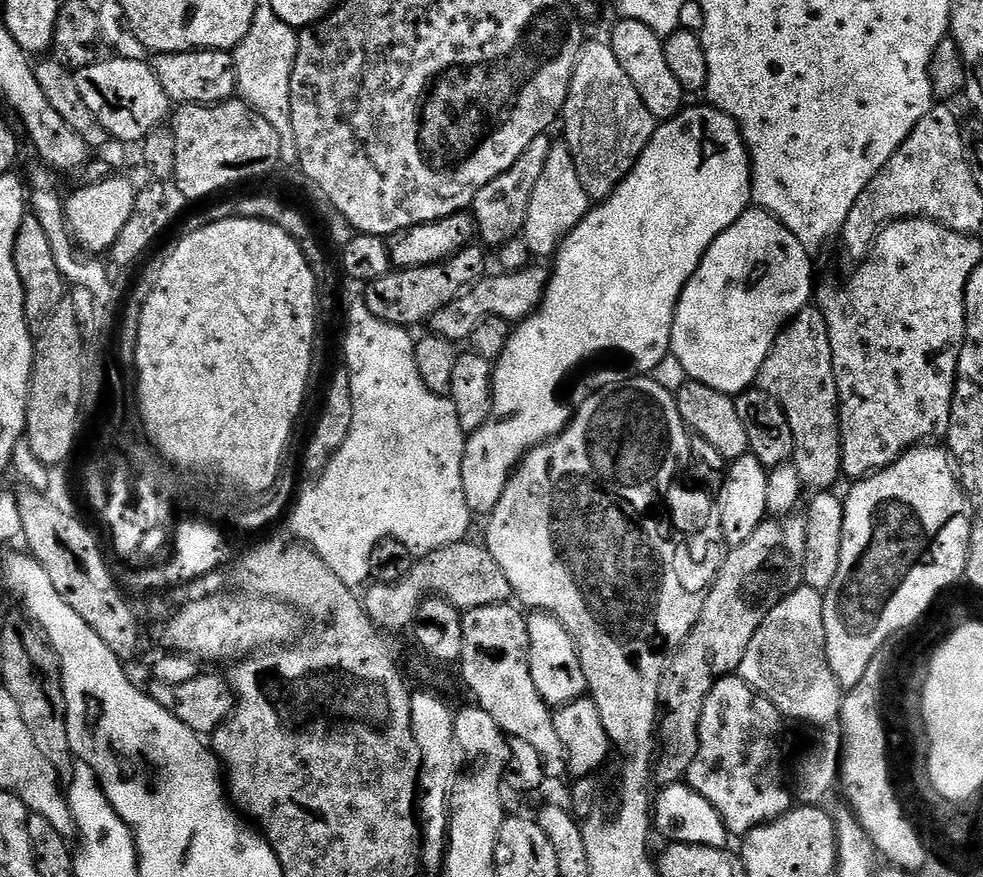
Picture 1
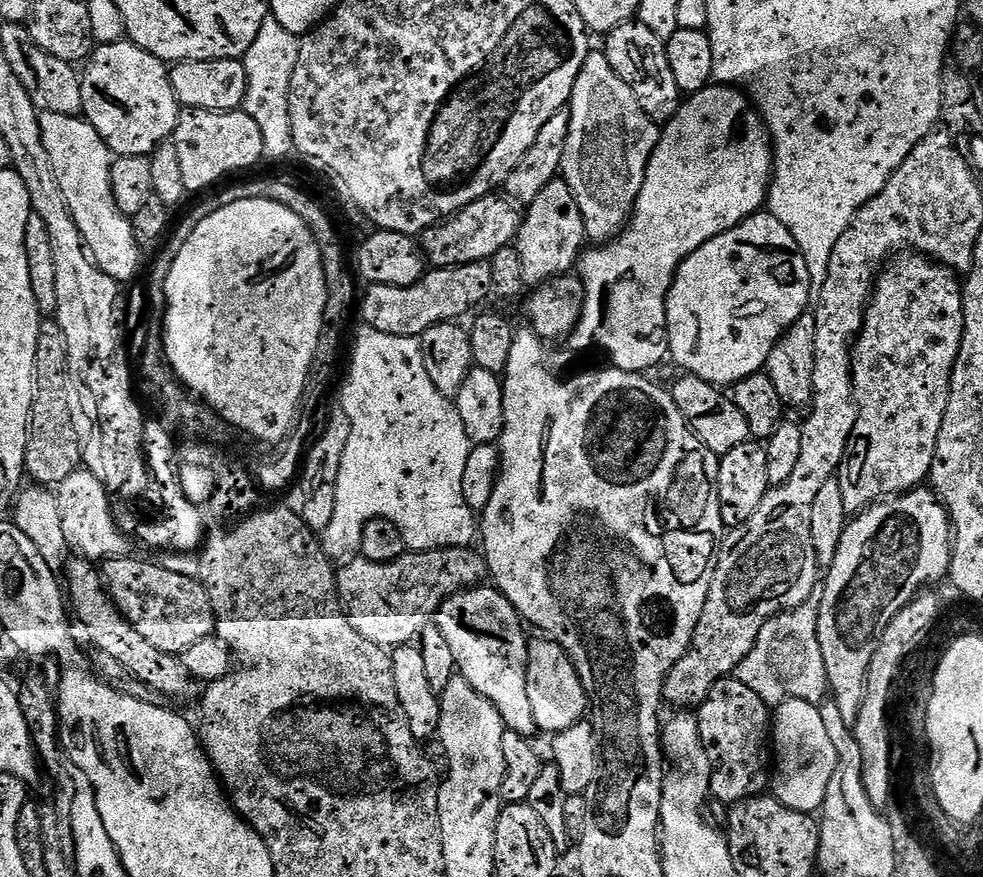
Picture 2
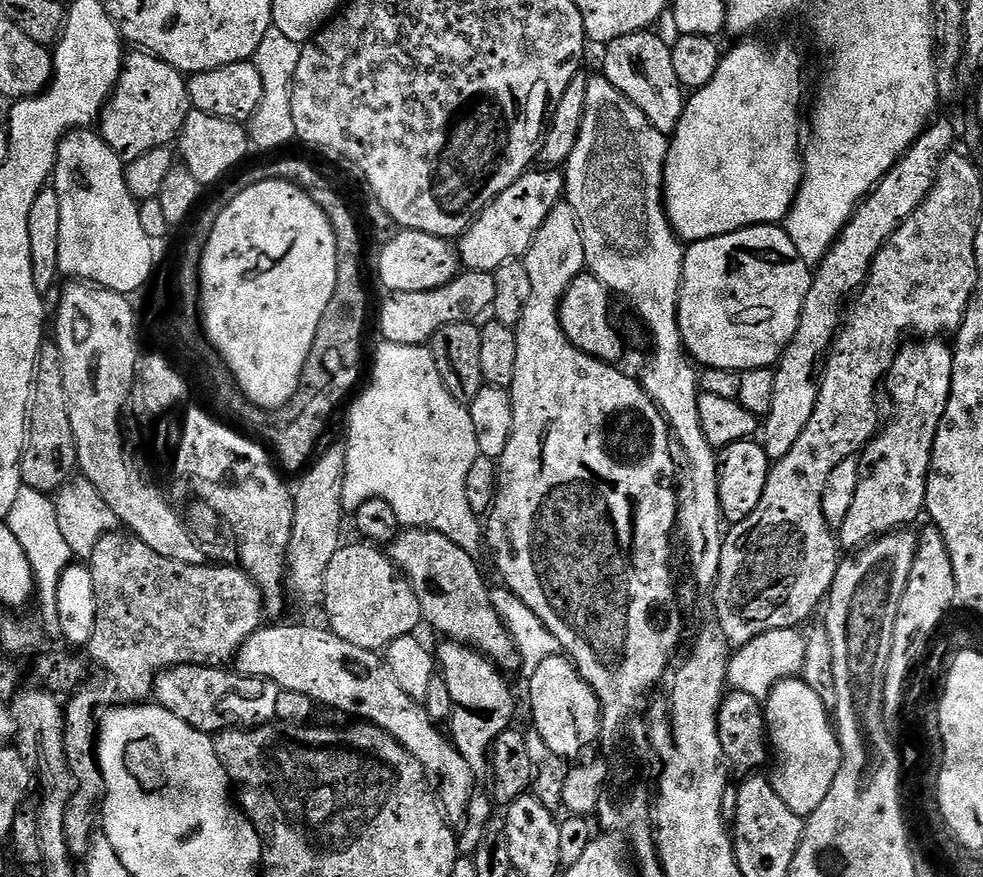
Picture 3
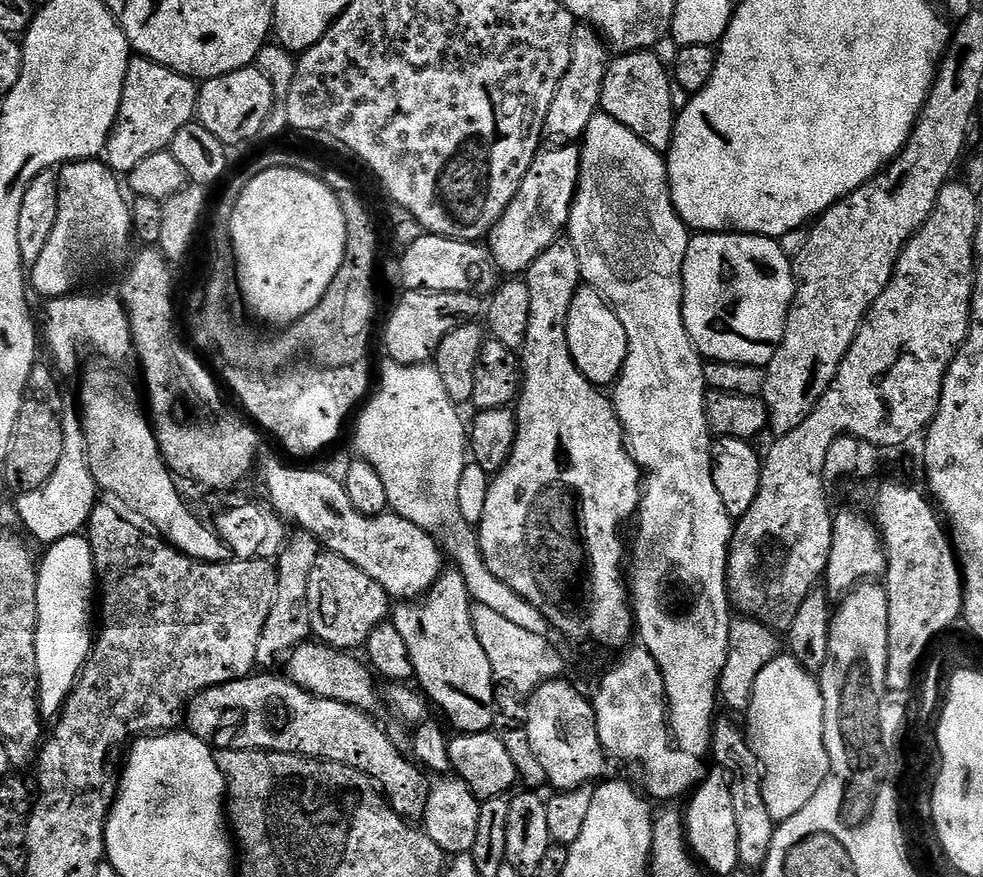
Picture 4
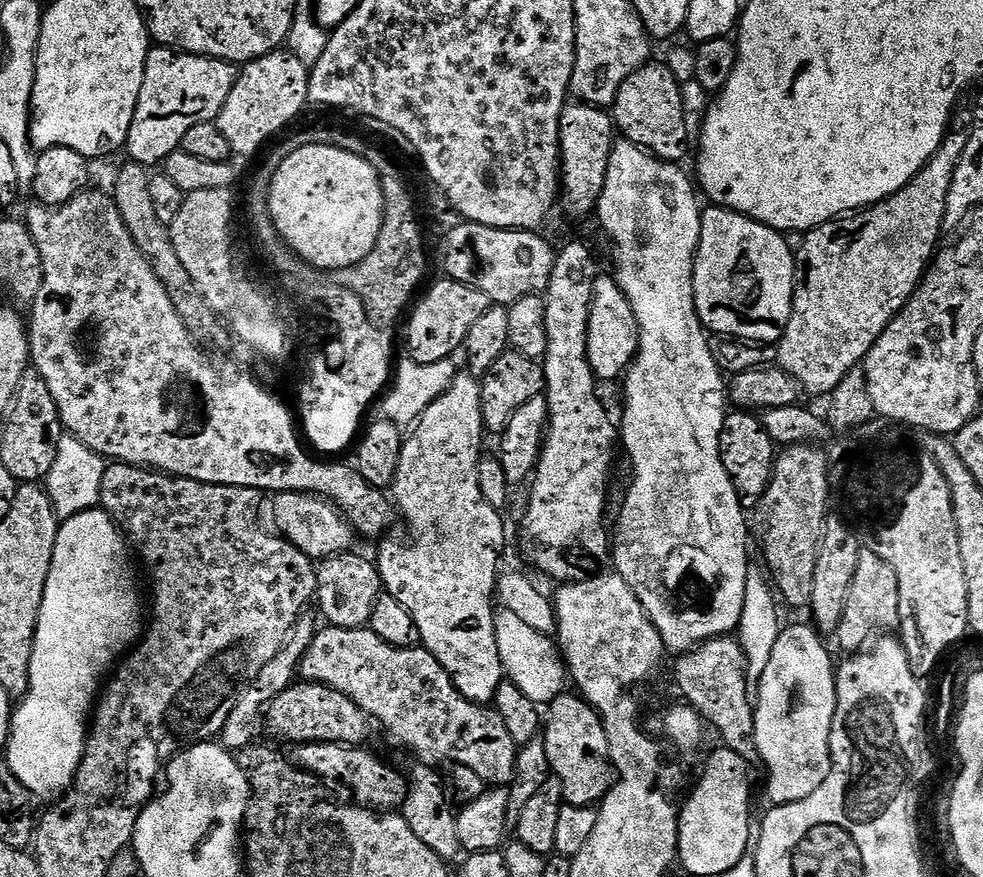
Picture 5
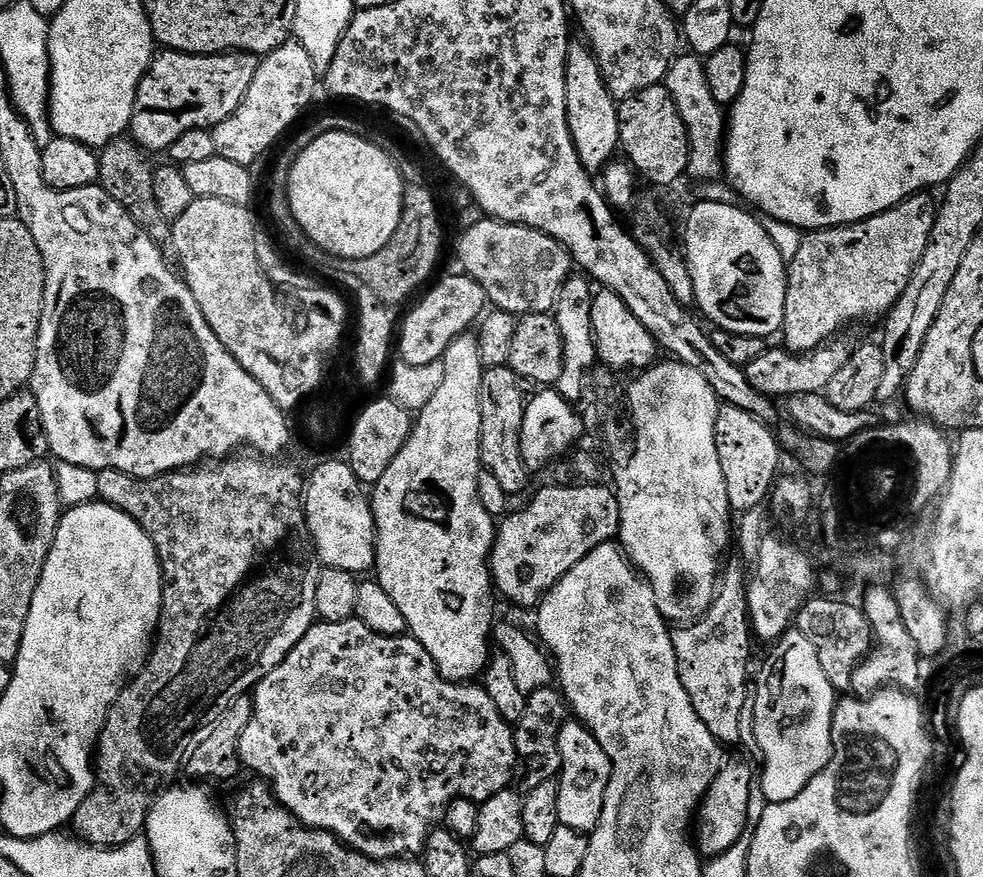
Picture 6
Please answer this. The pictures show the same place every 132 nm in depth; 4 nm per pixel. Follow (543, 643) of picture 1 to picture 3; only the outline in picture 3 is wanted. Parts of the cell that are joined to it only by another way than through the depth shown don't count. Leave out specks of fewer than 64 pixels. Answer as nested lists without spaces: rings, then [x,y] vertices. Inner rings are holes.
[[[561,654],[546,658],[531,669],[528,700],[532,703],[532,724],[540,735],[539,743],[552,751],[553,757],[580,756],[600,738],[600,699],[580,676],[576,665]]]

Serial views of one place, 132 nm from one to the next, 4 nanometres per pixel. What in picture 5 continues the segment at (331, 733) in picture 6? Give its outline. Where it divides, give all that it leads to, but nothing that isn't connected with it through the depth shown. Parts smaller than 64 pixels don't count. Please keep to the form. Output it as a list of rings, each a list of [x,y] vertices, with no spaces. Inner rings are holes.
[[[328,626],[328,629],[317,631],[316,637],[312,645],[306,650],[306,654],[300,659],[300,666],[298,669],[298,676],[301,681],[318,684],[325,689],[333,692],[341,692],[346,694],[354,701],[359,708],[368,715],[373,721],[381,720],[386,727],[392,731],[393,740],[400,746],[412,752],[414,757],[419,763],[425,764],[428,767],[440,768],[442,764],[466,768],[474,770],[474,773],[484,780],[488,786],[504,786],[511,781],[512,777],[516,774],[516,757],[518,755],[518,745],[514,742],[514,738],[510,738],[510,730],[506,730],[506,724],[503,722],[500,715],[497,714],[494,708],[488,706],[481,706],[474,704],[468,700],[464,693],[457,690],[454,686],[453,680],[446,674],[445,668],[438,662],[427,648],[417,646],[415,648],[395,648],[386,642],[382,642],[382,638],[378,638],[378,634],[372,632],[371,627],[363,626],[357,628],[338,628],[335,626]],[[297,744],[294,763],[305,772],[312,773],[325,785],[341,784],[349,792],[351,799],[361,808],[373,810],[396,810],[403,805],[406,795],[406,780],[392,768],[379,764],[364,746],[345,746],[342,744]]]

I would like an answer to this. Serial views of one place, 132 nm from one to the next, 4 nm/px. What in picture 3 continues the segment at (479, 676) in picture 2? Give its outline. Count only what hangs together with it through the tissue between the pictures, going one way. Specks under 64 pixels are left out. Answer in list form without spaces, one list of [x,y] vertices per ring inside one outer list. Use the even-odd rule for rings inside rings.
[[[404,528],[396,540],[387,545],[386,555],[414,590],[420,603],[421,617],[427,623],[429,620],[441,632],[441,637],[476,649],[492,662],[499,662],[498,660],[504,660],[508,655],[513,655],[512,638],[488,600],[489,589],[484,588],[480,568],[476,565],[477,557],[473,553],[462,550],[454,542],[450,542],[450,538],[437,532],[431,532],[428,528]]]

